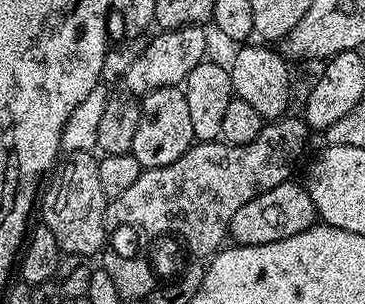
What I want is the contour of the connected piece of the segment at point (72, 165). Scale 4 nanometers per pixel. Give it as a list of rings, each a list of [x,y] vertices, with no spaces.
[[[74,152],[65,160],[68,161],[59,165],[60,173],[48,193],[45,196],[43,193],[42,223],[54,233],[61,253],[92,258],[96,251],[99,253],[105,247],[110,233],[110,201],[98,179],[100,161],[92,152]]]

